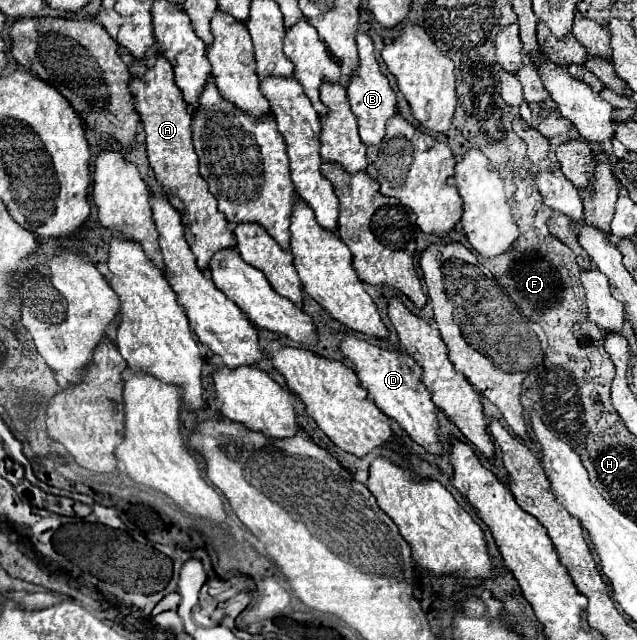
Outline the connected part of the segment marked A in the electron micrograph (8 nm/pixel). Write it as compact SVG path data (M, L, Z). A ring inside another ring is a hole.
M155 54L155 62L145 70L143 76L133 76L129 82L129 90L135 96L135 110L141 118L145 130L145 146L149 164L155 170L157 180L163 184L163 192L167 194L173 208L181 212L181 222L185 228L185 240L193 250L197 264L201 270L207 270L213 252L235 246L233 234L227 232L227 220L217 210L217 200L207 190L205 180L199 174L199 160L191 144L191 114L187 110L187 102L181 96L173 80L173 68L163 54Z

